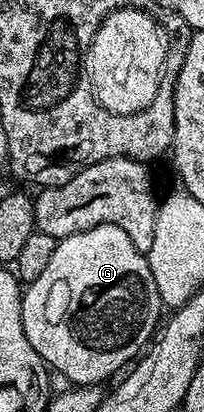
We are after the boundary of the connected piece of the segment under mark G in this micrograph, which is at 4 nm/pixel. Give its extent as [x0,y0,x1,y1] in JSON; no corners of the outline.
[22,224,163,386]

